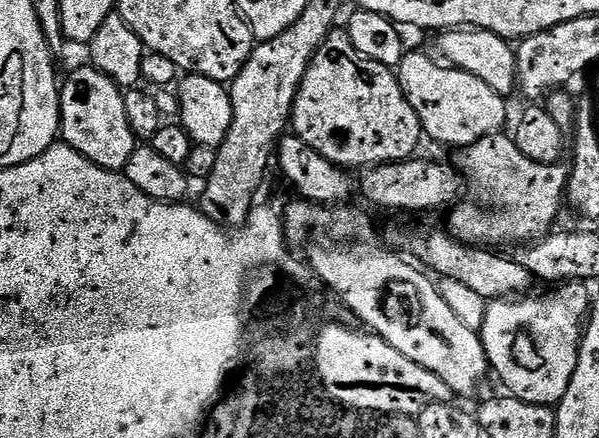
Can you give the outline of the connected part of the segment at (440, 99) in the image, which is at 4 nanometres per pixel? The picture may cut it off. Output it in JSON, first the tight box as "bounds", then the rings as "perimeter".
{"bounds":[398,51,509,150],"perimeter":[[[409,51],[398,69],[400,85],[410,106],[414,106],[414,114],[418,114],[423,135],[451,150],[497,135],[508,120],[509,101],[490,90],[482,78],[436,60],[431,60],[424,52]]]}

